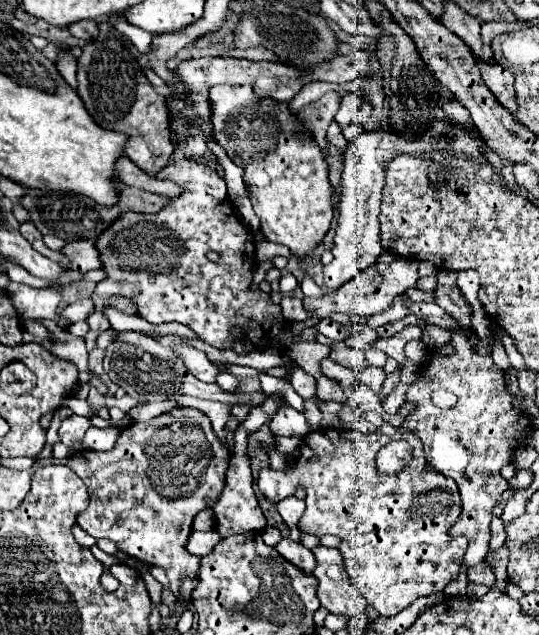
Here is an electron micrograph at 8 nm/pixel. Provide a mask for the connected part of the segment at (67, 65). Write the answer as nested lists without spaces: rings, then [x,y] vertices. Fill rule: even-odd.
[[[64,47],[64,51],[60,53],[58,71],[60,71],[62,77],[66,79],[66,83],[76,89],[76,85],[78,85],[78,83],[76,83],[76,59],[72,59],[72,55],[68,53],[68,47]]]

